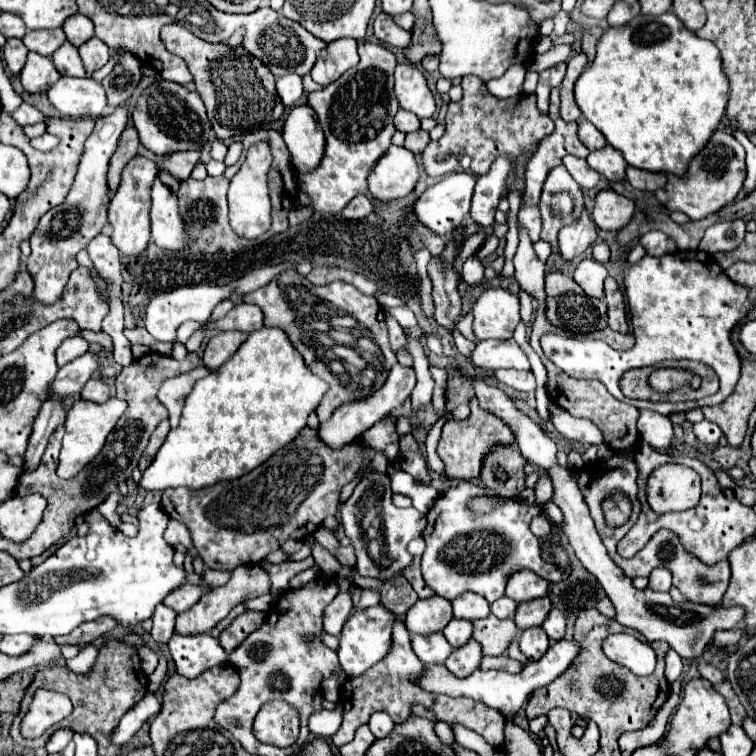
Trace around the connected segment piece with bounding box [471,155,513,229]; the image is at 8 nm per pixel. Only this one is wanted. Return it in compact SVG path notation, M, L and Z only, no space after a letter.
M499 155L495 163L491 165L489 173L479 177L473 193L473 205L471 205L471 219L479 223L481 227L491 227L495 221L495 211L499 197L503 189L507 187L509 173L513 171L513 161L509 155Z

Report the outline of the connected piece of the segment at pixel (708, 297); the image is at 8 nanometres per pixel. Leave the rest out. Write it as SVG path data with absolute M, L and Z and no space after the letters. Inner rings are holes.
M677 251L663 257L645 255L633 265L625 261L623 287L631 313L635 345L629 351L613 351L609 345L597 339L545 333L541 337L541 347L551 363L573 379L599 379L607 387L607 391L623 403L631 403L637 409L651 409L669 417L671 413L681 413L681 403L647 405L647 401L627 399L621 395L619 389L621 375L629 369L659 365L663 361L701 361L713 367L713 371L717 371L717 377L721 379L721 401L715 401L711 405L723 403L735 389L741 373L741 357L729 335L733 327L755 307L755 301L749 297L749 291L753 291L755 287L731 281L719 267L719 263L715 263L715 259L705 251ZM645 321L653 321L653 327Z

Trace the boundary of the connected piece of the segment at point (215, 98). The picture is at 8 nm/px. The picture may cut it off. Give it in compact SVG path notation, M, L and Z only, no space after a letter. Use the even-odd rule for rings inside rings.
M171 23L163 27L161 39L167 51L187 61L187 67L195 77L197 93L205 103L207 117L213 125L217 139L229 139L249 131L257 131L283 117L285 107L277 97L275 77L259 59L245 55L243 47L237 47L233 51L225 43L217 43L217 45L207 43L195 37L179 23Z

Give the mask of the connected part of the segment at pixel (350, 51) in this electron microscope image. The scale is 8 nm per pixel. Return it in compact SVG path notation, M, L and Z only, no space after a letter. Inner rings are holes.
M337 39L329 43L317 57L317 63L311 69L311 77L319 85L329 85L337 81L347 69L357 65L357 41L355 39Z

